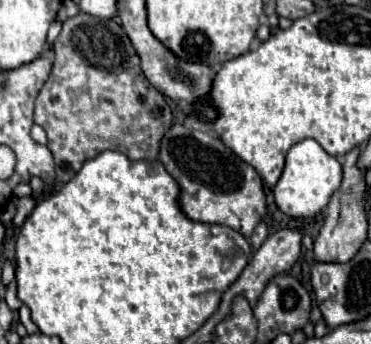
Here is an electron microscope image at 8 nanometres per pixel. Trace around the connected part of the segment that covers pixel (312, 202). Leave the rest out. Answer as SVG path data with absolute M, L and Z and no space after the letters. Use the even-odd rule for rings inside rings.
M302 140L288 150L284 172L278 180L278 184L274 186L276 206L286 216L296 218L296 220L312 218L326 208L332 192L340 186L340 180L342 180L340 162L334 156L326 154L324 148L316 140Z

